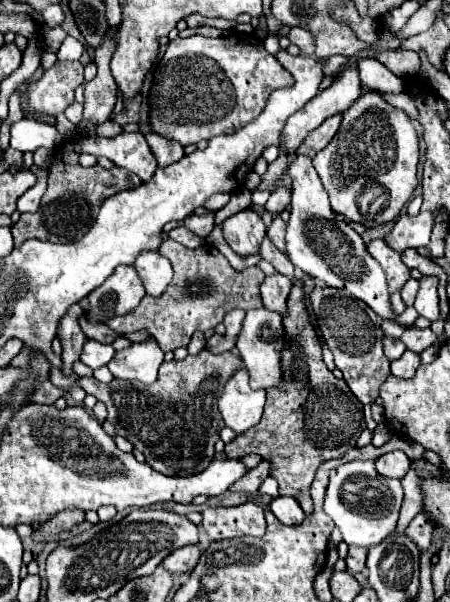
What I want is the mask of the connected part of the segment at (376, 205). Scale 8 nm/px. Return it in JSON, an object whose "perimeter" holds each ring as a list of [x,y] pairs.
{"perimeter":[[[368,91],[344,113],[338,133],[312,163],[336,213],[366,227],[382,225],[398,217],[418,185],[418,133],[406,111],[392,107],[382,93]]]}

